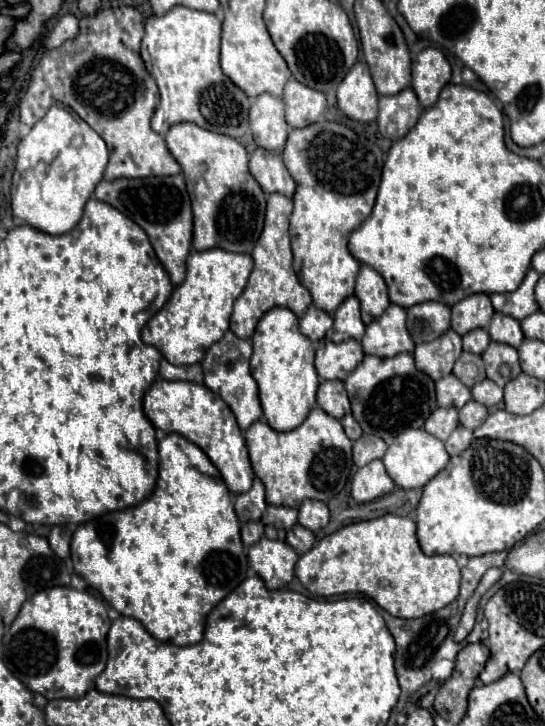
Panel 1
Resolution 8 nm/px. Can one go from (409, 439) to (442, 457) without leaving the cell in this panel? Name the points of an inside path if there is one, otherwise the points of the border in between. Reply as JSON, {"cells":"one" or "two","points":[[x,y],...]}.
{"cells":"one","points":[[428,450]]}

